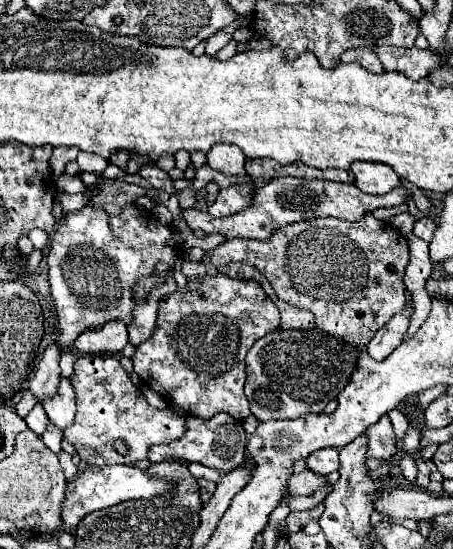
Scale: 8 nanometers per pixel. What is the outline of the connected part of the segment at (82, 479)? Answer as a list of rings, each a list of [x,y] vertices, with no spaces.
[[[87,466],[83,472],[77,472],[77,476],[67,482],[65,488],[65,506],[61,510],[61,520],[65,522],[67,528],[75,528],[83,516],[87,516],[93,510],[109,508],[125,500],[135,500],[135,498],[151,498],[169,492],[173,486],[165,480],[151,478],[145,470],[133,468],[133,466]]]

